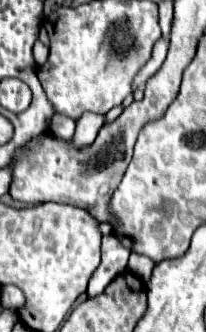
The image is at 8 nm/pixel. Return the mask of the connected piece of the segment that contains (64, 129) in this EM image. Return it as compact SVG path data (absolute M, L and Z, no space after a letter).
M56 114L50 122L52 134L56 134L58 138L66 138L66 140L74 136L74 128L76 128L76 122L72 122L72 118L64 118L62 114Z

